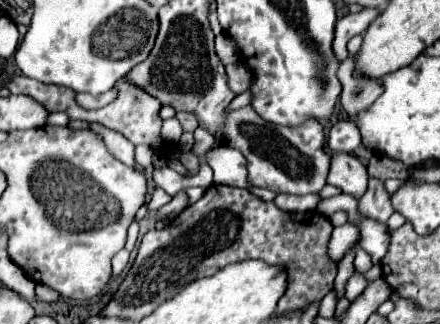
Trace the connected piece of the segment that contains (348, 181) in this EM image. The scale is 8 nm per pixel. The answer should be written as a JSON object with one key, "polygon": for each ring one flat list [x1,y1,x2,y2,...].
{"polygon":[[336,152,330,162,328,184,340,188,342,192,346,192,358,200,366,192,368,172,354,154]]}

